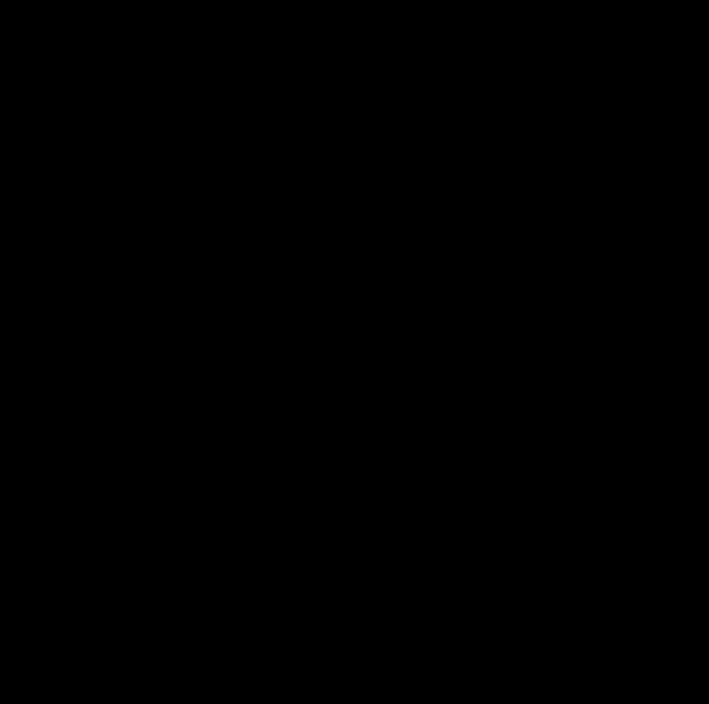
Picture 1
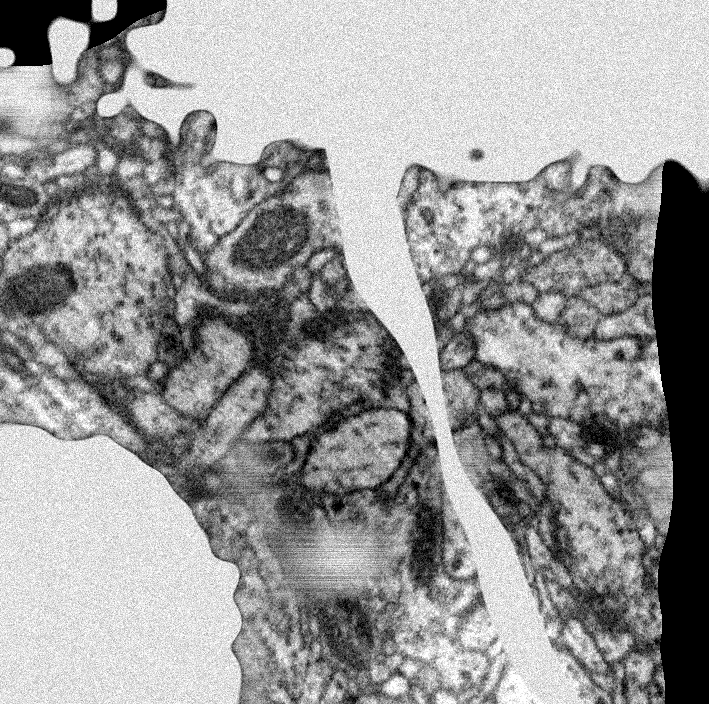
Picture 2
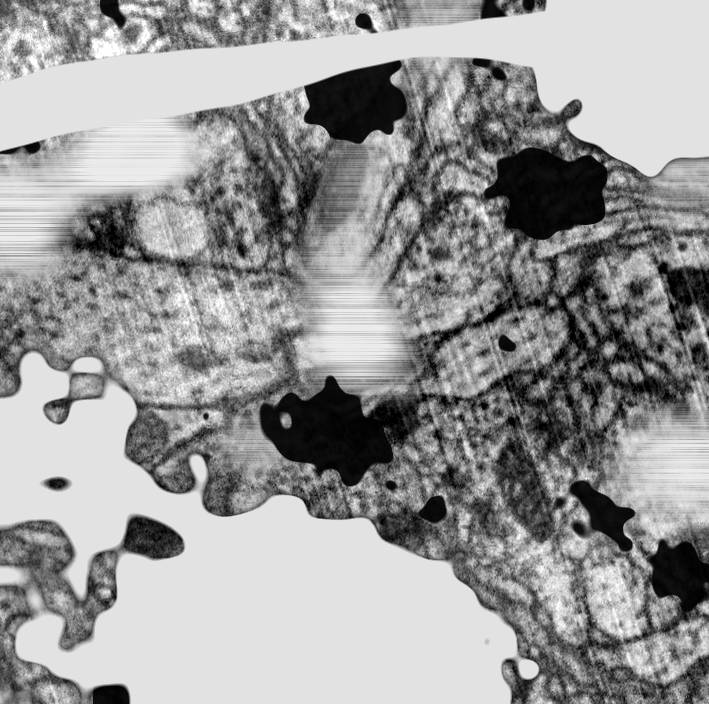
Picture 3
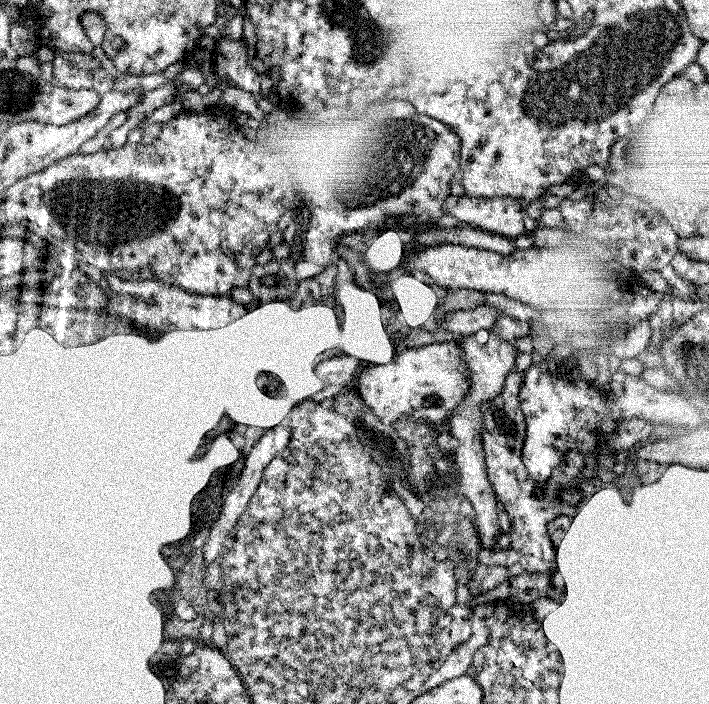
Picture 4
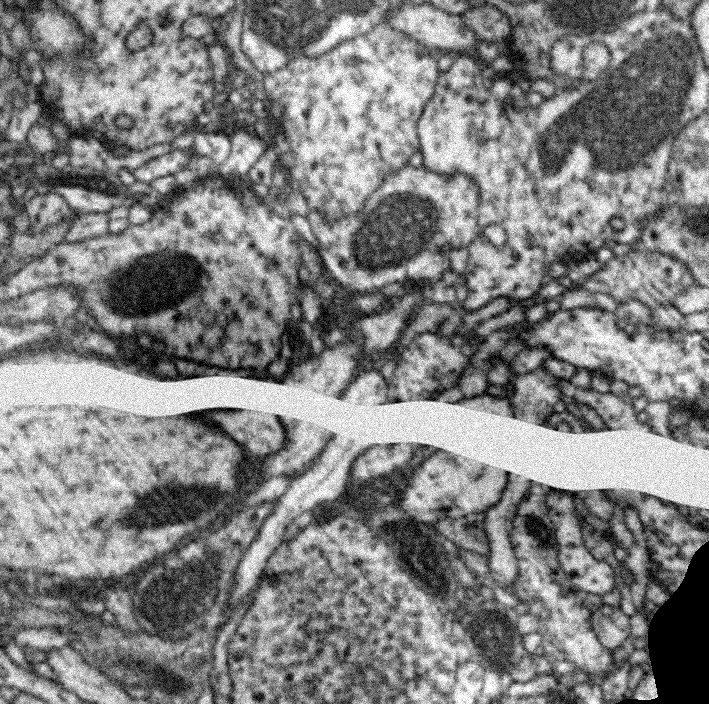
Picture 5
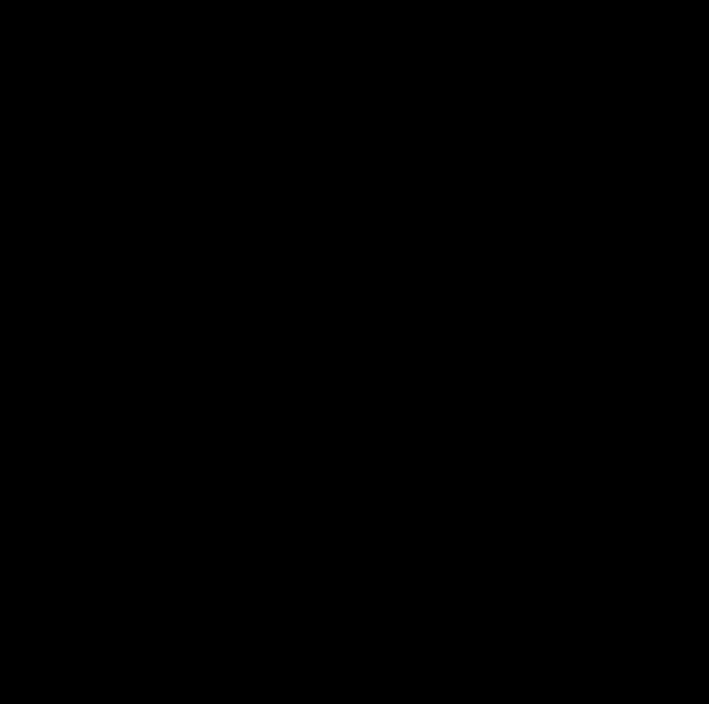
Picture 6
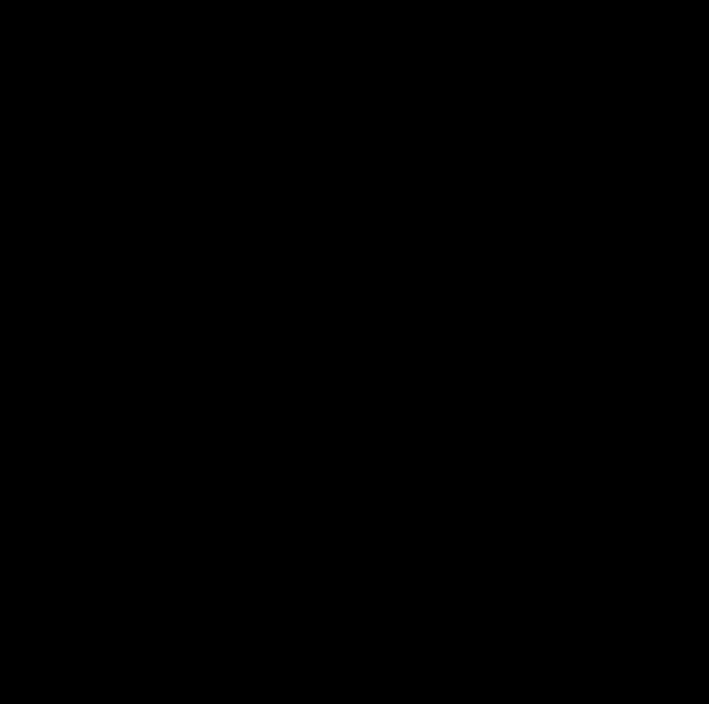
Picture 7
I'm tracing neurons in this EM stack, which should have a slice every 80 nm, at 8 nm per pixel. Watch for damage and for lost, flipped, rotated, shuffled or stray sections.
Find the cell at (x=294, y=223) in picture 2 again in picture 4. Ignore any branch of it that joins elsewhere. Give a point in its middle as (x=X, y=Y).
(x=392, y=170)

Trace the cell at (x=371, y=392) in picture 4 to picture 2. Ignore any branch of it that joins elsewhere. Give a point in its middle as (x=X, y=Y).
(x=358, y=454)

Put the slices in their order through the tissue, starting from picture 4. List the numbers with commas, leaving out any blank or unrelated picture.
4, 5, 2, 3

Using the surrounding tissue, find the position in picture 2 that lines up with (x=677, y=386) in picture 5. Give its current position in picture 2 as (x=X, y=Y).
(x=590, y=401)

